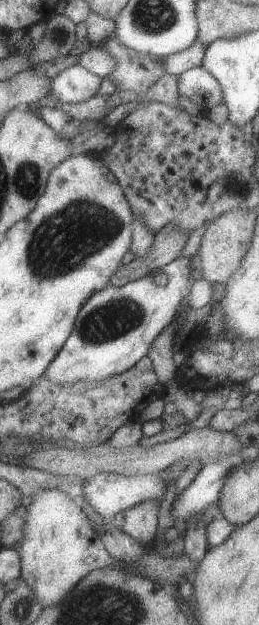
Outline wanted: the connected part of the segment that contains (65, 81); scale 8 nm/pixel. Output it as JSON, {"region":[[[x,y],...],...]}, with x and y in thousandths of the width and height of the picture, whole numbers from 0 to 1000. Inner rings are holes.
{"region":[[[297,104],[232,115],[205,130],[208,155],[228,165],[297,166],[378,150],[394,125]]]}

